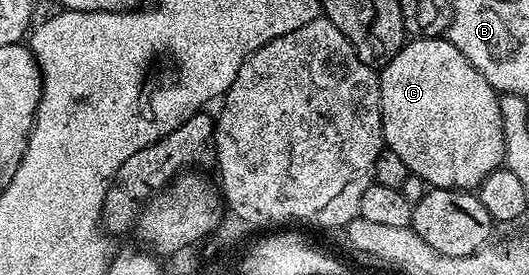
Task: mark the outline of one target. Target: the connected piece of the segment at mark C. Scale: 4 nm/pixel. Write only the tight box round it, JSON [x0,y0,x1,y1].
[380,38,504,190]

